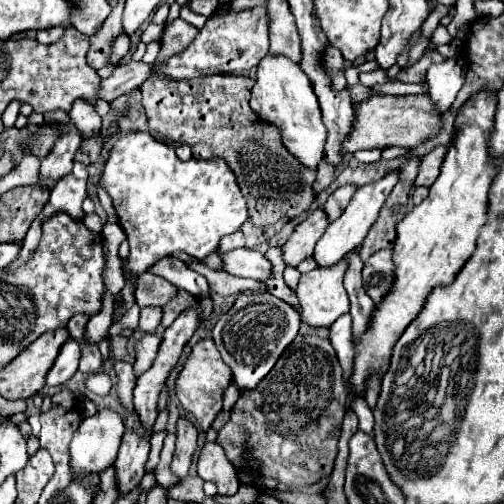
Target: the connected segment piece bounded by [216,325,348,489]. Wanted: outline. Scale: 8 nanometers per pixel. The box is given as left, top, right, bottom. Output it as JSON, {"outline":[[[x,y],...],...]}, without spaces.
{"outline":[[[302,325],[298,337],[278,359],[274,369],[260,381],[260,385],[254,391],[240,397],[240,401],[232,409],[230,421],[218,431],[216,441],[222,445],[230,463],[238,467],[242,461],[242,429],[248,431],[248,447],[252,449],[252,455],[256,455],[256,459],[262,461],[264,477],[274,477],[290,489],[312,485],[322,477],[330,477],[338,453],[342,409],[346,407],[348,399],[346,387],[342,387],[342,383],[342,367],[330,343],[330,329]]]}

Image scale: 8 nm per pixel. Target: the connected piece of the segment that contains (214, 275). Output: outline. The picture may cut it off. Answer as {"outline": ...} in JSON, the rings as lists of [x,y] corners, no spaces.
{"outline":[[[190,259],[190,261],[186,261],[186,265],[190,269],[194,269],[196,273],[204,275],[208,279],[210,291],[214,291],[218,295],[236,295],[236,293],[242,293],[242,291],[264,291],[264,285],[260,281],[228,275],[226,271],[218,271],[218,269],[208,267],[200,259]]]}

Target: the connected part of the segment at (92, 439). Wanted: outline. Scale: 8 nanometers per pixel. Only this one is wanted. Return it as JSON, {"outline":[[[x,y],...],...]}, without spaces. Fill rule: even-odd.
{"outline":[[[110,409],[98,411],[96,415],[84,419],[76,429],[76,435],[70,443],[70,457],[72,457],[72,477],[82,479],[86,473],[102,473],[104,469],[112,467],[116,461],[116,453],[120,447],[120,439],[124,435],[124,421]]]}

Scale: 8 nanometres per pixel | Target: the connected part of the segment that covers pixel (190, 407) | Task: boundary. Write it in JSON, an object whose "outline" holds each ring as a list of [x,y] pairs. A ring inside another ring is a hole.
{"outline":[[[202,339],[194,345],[182,373],[178,375],[178,381],[176,381],[176,395],[182,403],[182,407],[186,411],[190,411],[196,421],[200,423],[200,427],[204,431],[210,429],[214,417],[222,411],[222,397],[224,397],[224,391],[226,387],[230,385],[232,381],[232,375],[230,375],[230,367],[222,361],[216,345],[212,339]]]}

